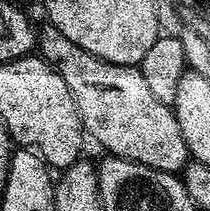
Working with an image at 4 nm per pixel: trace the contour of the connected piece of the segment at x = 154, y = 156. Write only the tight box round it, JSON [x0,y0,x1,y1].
[39,26,190,174]

